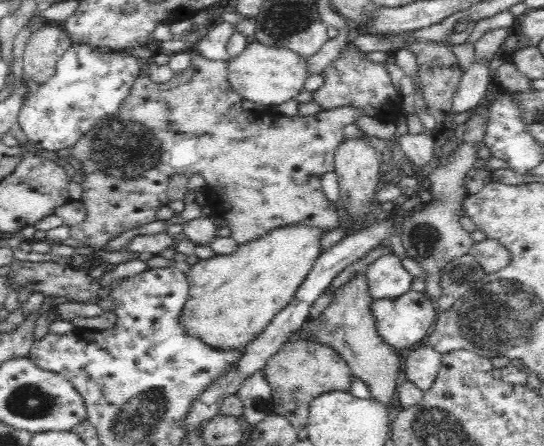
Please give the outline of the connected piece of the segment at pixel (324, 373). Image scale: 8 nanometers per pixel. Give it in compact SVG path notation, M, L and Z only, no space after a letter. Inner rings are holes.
M314 340L284 342L282 348L264 365L262 375L272 393L272 412L282 414L296 430L306 426L310 402L314 398L334 390L349 391L351 381L354 379L349 366L337 352L334 352L334 349Z

